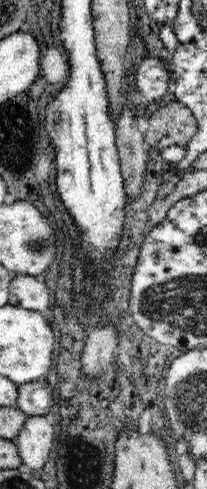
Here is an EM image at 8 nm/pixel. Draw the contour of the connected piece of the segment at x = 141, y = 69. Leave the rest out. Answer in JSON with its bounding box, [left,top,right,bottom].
[135,58,172,103]

